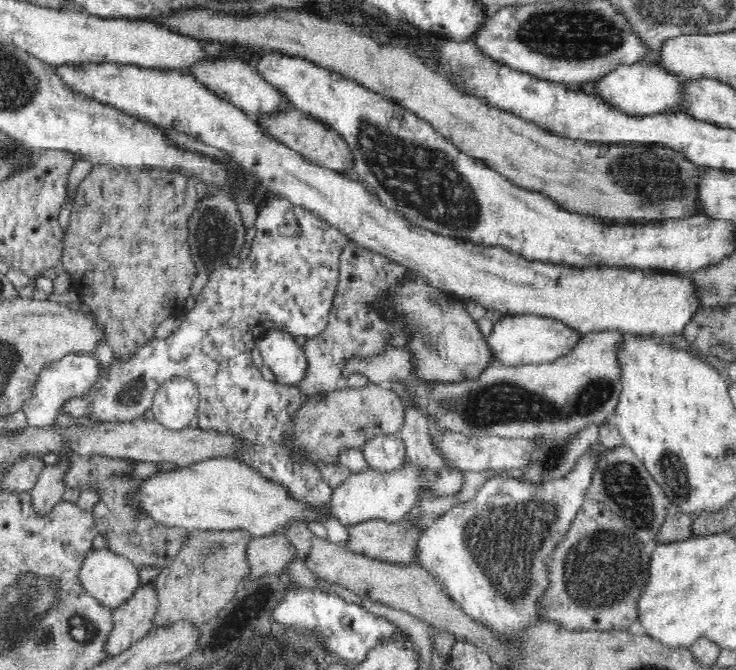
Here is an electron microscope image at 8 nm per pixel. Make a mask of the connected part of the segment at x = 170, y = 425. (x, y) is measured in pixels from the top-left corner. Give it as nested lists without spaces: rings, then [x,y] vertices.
[[[186,377],[164,382],[156,392],[151,409],[155,419],[169,430],[185,429],[200,407],[198,385]]]

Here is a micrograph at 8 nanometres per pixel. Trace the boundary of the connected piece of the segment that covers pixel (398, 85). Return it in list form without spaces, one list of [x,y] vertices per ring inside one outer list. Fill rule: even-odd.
[[[186,7],[185,9],[176,9],[173,13],[168,13],[167,15],[156,15],[152,18],[140,18],[140,20],[153,21],[155,24],[165,26],[165,28],[167,28],[170,32],[176,32],[182,36],[193,38],[194,40],[217,42],[217,44],[219,44],[221,48],[225,48],[225,52],[229,52],[229,54],[232,54],[234,50],[243,50],[243,53],[239,56],[240,61],[247,62],[248,60],[254,60],[256,56],[262,55],[271,50],[282,51],[287,55],[300,55],[304,58],[310,59],[310,61],[323,66],[323,68],[342,74],[345,78],[355,80],[358,84],[361,84],[363,87],[367,87],[375,93],[381,94],[394,104],[402,105],[404,108],[407,108],[410,112],[413,112],[416,116],[418,116],[418,118],[429,122],[440,134],[442,134],[442,136],[449,138],[450,142],[453,142],[453,145],[459,151],[470,155],[472,158],[479,159],[486,167],[499,172],[512,184],[515,184],[520,188],[538,191],[544,195],[548,195],[551,199],[554,199],[554,201],[558,203],[558,206],[562,206],[566,210],[580,214],[600,215],[600,217],[606,218],[606,221],[608,222],[611,222],[612,219],[614,219],[614,221],[654,221],[667,218],[690,217],[692,214],[696,214],[695,206],[697,204],[695,204],[695,180],[697,179],[700,166],[690,162],[686,157],[682,156],[682,154],[674,152],[671,148],[655,143],[593,144],[584,139],[572,140],[571,138],[554,134],[542,127],[538,127],[530,121],[522,119],[518,116],[518,114],[514,114],[514,112],[505,111],[504,109],[498,108],[496,105],[490,106],[484,97],[467,94],[452,84],[452,82],[450,82],[450,80],[442,73],[433,70],[430,66],[428,66],[428,64],[426,64],[426,62],[422,61],[420,57],[416,56],[415,53],[410,53],[406,48],[399,47],[396,44],[380,43],[376,40],[376,38],[370,36],[370,33],[367,34],[361,32],[354,24],[336,21],[334,19],[332,20],[326,16],[320,16],[319,14],[315,14],[311,11],[286,9],[286,7],[270,9],[267,11],[214,11],[212,7],[209,9],[208,7]]]

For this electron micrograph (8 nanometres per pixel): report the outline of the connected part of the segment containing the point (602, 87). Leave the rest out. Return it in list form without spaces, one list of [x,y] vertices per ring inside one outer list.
[[[649,61],[630,63],[618,66],[612,72],[598,77],[592,84],[590,95],[628,116],[644,117],[658,113],[669,114],[670,108],[677,110],[681,95],[681,78],[666,73],[657,64]]]

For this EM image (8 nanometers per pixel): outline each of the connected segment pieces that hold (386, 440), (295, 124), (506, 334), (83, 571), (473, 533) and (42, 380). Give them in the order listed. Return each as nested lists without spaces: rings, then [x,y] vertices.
[[[400,434],[374,435],[366,439],[360,449],[369,466],[379,471],[394,470],[406,460]]]
[[[296,109],[259,112],[250,116],[265,136],[297,152],[306,162],[339,172],[353,168],[353,154],[349,151],[346,141],[342,138],[342,135],[322,121],[313,119]]]
[[[518,314],[494,317],[493,330],[487,336],[491,350],[498,364],[523,365],[552,362],[555,358],[566,356],[574,351],[584,336],[562,319],[538,314]]]
[[[92,548],[82,557],[77,577],[79,585],[92,597],[98,599],[102,605],[112,609],[122,604],[139,585],[139,567],[126,557],[107,548]]]
[[[596,440],[578,455],[571,472],[562,478],[537,484],[528,484],[518,478],[504,478],[500,475],[489,478],[476,491],[472,500],[456,504],[441,516],[437,516],[430,526],[421,528],[415,540],[415,560],[443,586],[446,594],[476,621],[486,623],[490,629],[502,635],[523,629],[540,619],[535,608],[547,585],[546,573],[543,570],[545,558],[565,535],[570,521],[582,506],[602,451]]]
[[[70,353],[52,362],[46,363],[35,376],[31,395],[20,406],[28,425],[50,426],[58,418],[64,402],[72,395],[81,395],[97,379],[99,375],[98,361],[93,354]]]

